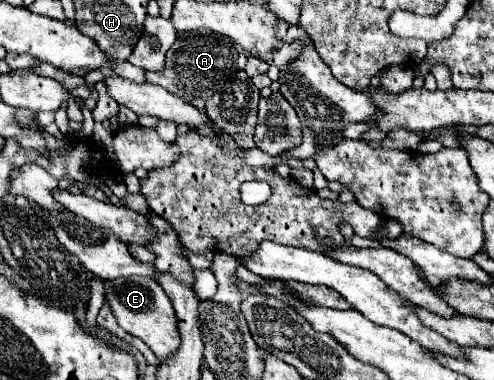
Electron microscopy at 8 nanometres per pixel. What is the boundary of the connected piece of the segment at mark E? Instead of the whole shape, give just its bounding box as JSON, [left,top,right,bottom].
[104,276,180,360]

